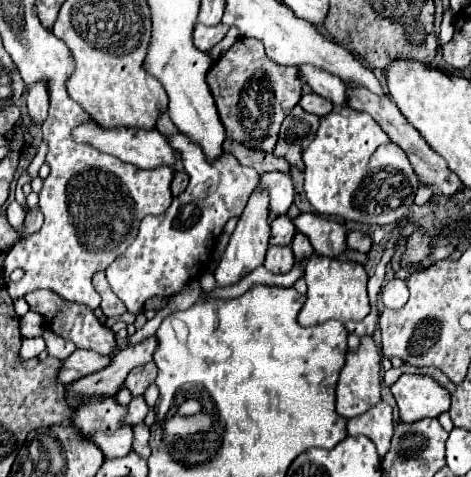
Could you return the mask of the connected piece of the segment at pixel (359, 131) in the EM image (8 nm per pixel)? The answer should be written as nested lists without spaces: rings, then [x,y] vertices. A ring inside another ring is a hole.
[[[340,108],[340,112],[330,112],[322,118],[316,138],[304,152],[304,164],[304,190],[314,210],[362,224],[394,224],[408,214],[410,206],[414,204],[414,194],[420,186],[416,172],[406,160],[406,152],[402,152],[402,148],[398,148],[398,144],[394,144],[386,132],[382,132],[372,116],[352,108]]]

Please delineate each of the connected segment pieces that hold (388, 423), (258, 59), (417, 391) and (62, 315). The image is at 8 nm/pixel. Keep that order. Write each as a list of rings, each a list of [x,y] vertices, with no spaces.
[[[386,402],[376,404],[374,408],[370,408],[368,412],[364,412],[358,418],[350,418],[348,420],[348,434],[356,436],[356,434],[364,434],[368,436],[376,450],[378,456],[386,456],[386,452],[390,450],[390,440],[394,434],[394,420],[392,420],[392,408]]]
[[[238,38],[234,46],[214,62],[206,82],[216,100],[226,136],[260,152],[274,150],[280,124],[298,104],[304,88],[302,80],[298,80],[298,70],[274,64],[266,56],[262,42],[254,38]]]
[[[404,374],[390,388],[404,424],[436,418],[450,408],[450,394],[436,380],[422,374]]]
[[[34,290],[34,292],[26,294],[26,302],[30,304],[30,310],[34,310],[46,318],[46,322],[54,334],[58,334],[66,340],[72,340],[76,344],[76,348],[94,350],[102,356],[112,356],[112,352],[116,348],[114,332],[110,328],[104,328],[100,324],[100,320],[94,316],[94,312],[90,308],[86,308],[84,304],[70,304],[68,300],[62,300],[62,296],[58,296],[56,292],[46,292],[46,290]]]

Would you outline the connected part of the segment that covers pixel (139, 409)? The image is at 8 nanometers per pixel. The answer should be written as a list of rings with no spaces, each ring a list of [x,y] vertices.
[[[136,396],[128,404],[128,416],[124,418],[124,422],[126,424],[144,424],[146,414],[148,414],[148,404],[146,404],[144,396]]]

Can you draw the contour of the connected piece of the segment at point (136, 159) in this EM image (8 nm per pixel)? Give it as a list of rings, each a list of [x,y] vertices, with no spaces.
[[[86,122],[82,126],[78,126],[74,130],[74,140],[78,142],[86,142],[94,148],[98,148],[100,152],[112,154],[116,158],[120,158],[122,162],[130,162],[138,168],[158,168],[158,166],[170,166],[174,168],[178,162],[178,154],[174,152],[174,148],[170,148],[168,140],[158,132],[158,130],[136,130],[136,128],[116,128],[116,130],[104,130],[100,124],[96,122]]]

